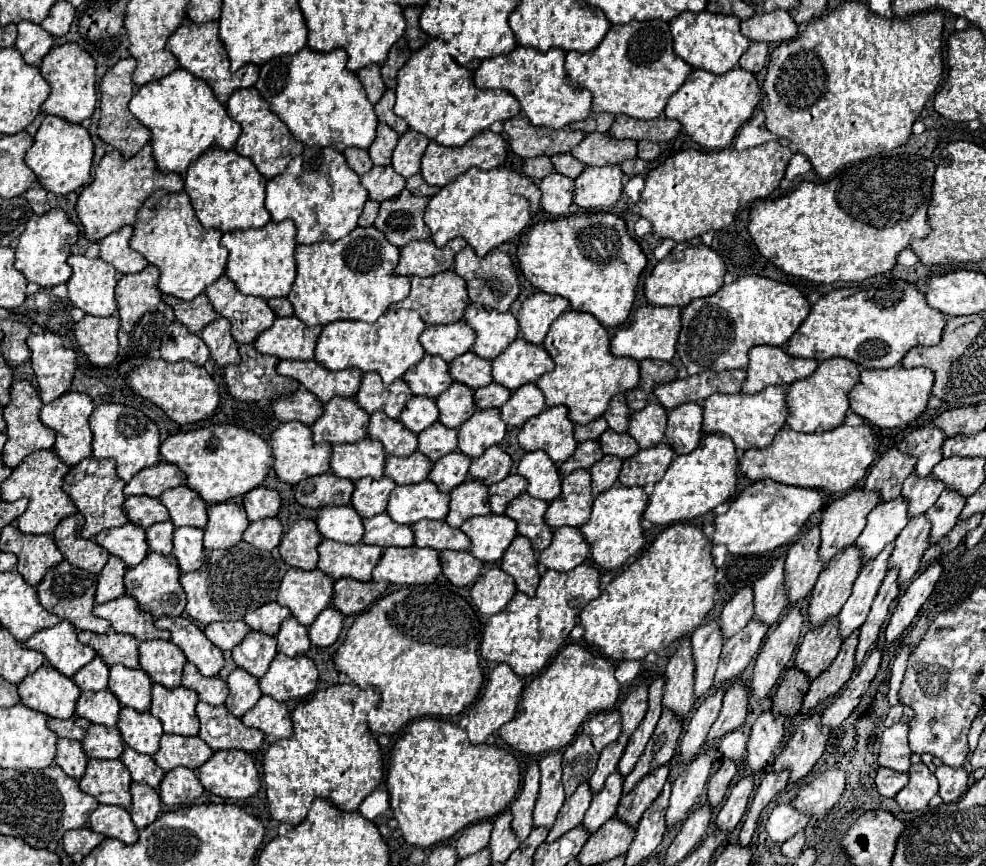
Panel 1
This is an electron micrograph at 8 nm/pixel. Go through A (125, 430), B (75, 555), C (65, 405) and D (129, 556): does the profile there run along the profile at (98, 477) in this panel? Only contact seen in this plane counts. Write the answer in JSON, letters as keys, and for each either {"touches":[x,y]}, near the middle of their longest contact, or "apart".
{"A":{"touches":[114,466]},"B":{"touches":[81,528]},"C":{"touches":[80,461]},"D":{"touches":[109,527]}}

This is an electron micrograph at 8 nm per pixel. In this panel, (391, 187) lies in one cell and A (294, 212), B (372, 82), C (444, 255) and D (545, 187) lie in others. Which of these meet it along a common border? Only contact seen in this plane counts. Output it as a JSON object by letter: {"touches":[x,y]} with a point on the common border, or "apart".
{"A":{"touches":[365,187]},"B":"apart","C":"apart","D":"apart"}

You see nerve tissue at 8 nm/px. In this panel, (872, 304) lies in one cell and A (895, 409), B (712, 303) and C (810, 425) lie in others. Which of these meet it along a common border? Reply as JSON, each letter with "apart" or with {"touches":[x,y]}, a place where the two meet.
{"A":{"touches":[880,368]},"B":{"touches":[798,327]},"C":{"touches":[842,357]}}

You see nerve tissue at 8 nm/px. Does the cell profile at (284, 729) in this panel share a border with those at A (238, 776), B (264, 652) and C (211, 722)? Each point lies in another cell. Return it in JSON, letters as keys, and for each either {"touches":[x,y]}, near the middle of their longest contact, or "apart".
{"A":"apart","B":"apart","C":{"touches":[252,727]}}

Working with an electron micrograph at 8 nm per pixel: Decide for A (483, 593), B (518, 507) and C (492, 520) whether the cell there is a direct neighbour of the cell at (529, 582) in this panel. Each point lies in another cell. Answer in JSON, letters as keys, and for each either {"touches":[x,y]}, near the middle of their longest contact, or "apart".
{"A":{"touches":[510,577]},"B":{"touches":[529,542]},"C":{"touches":[507,548]}}

